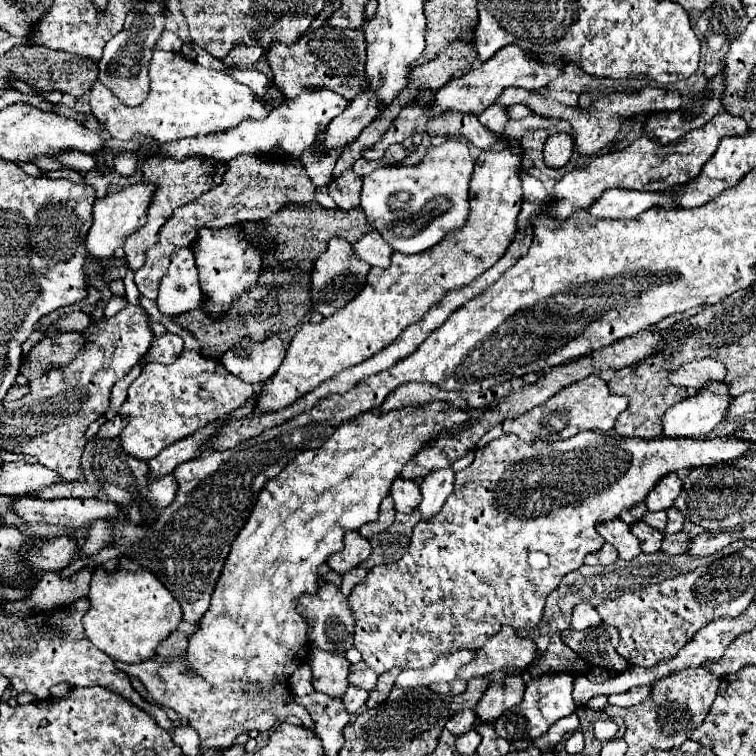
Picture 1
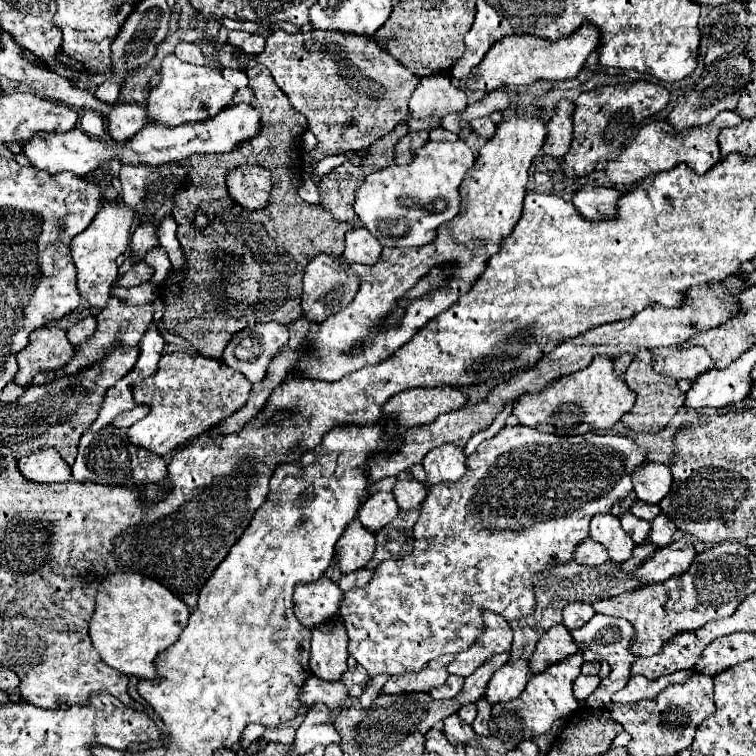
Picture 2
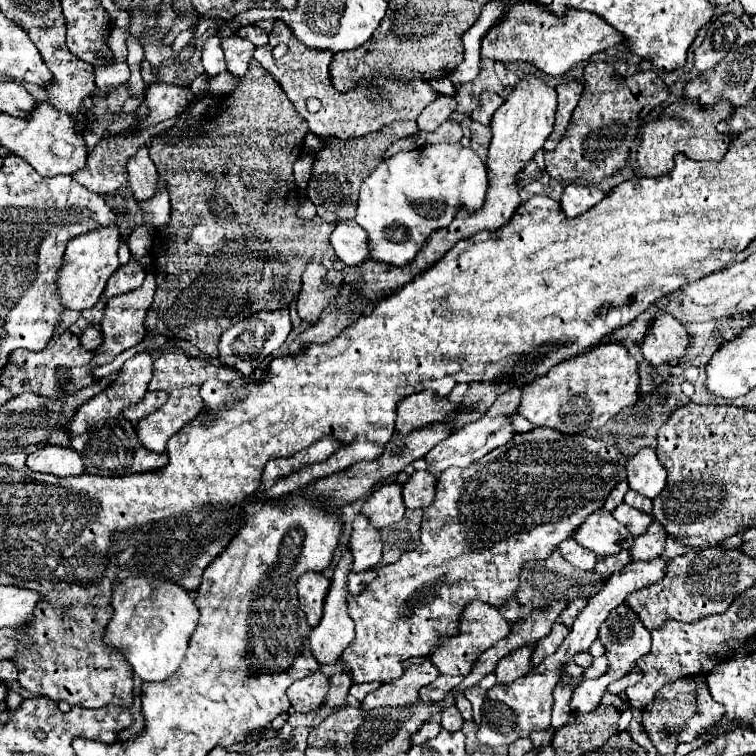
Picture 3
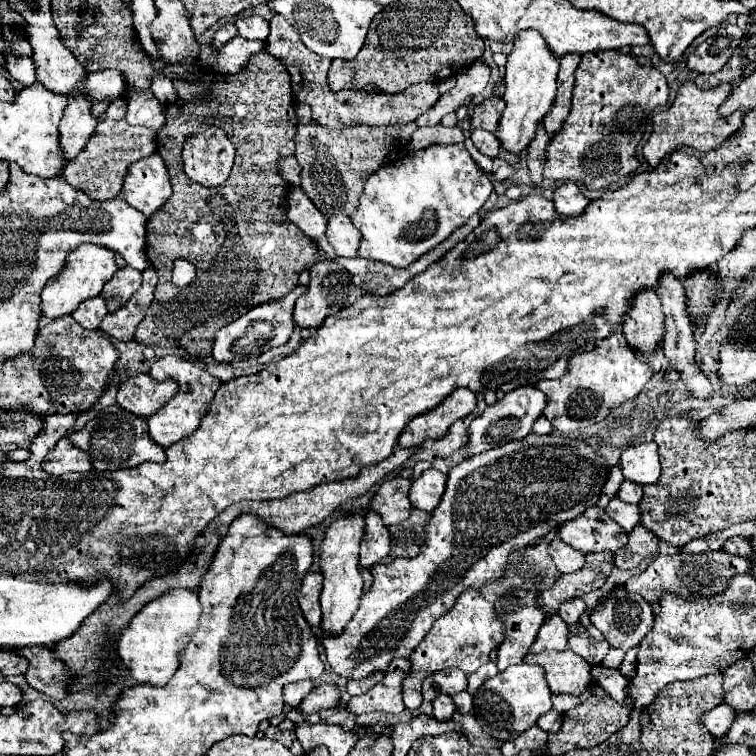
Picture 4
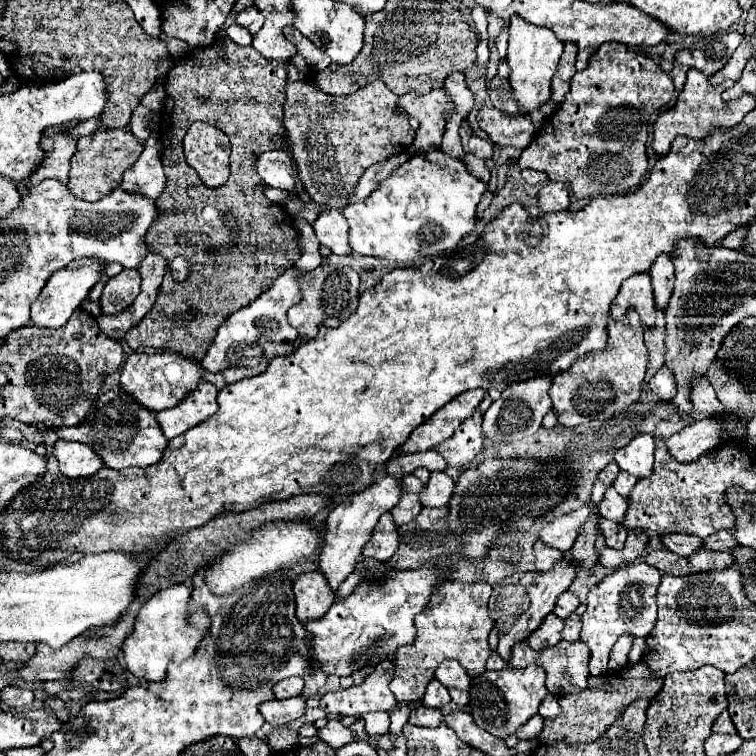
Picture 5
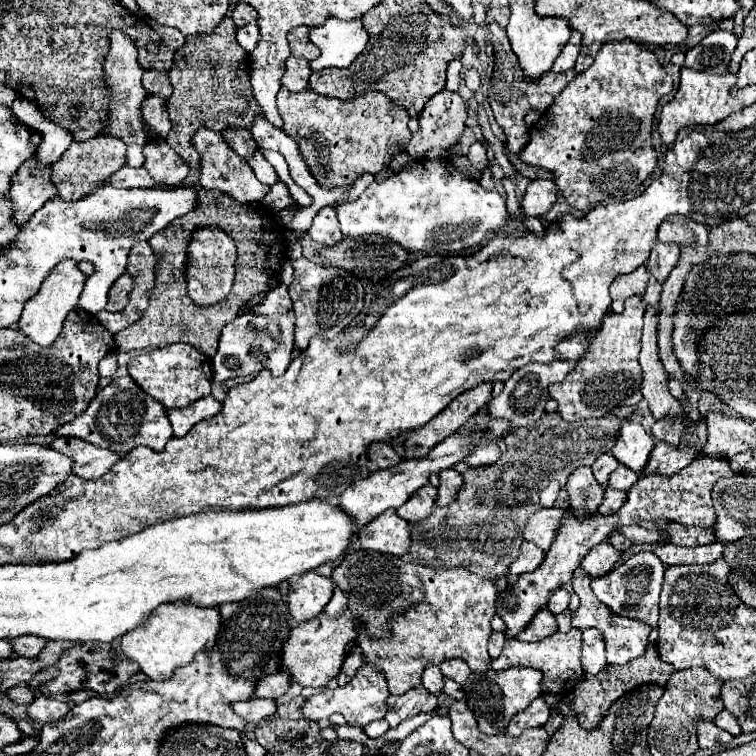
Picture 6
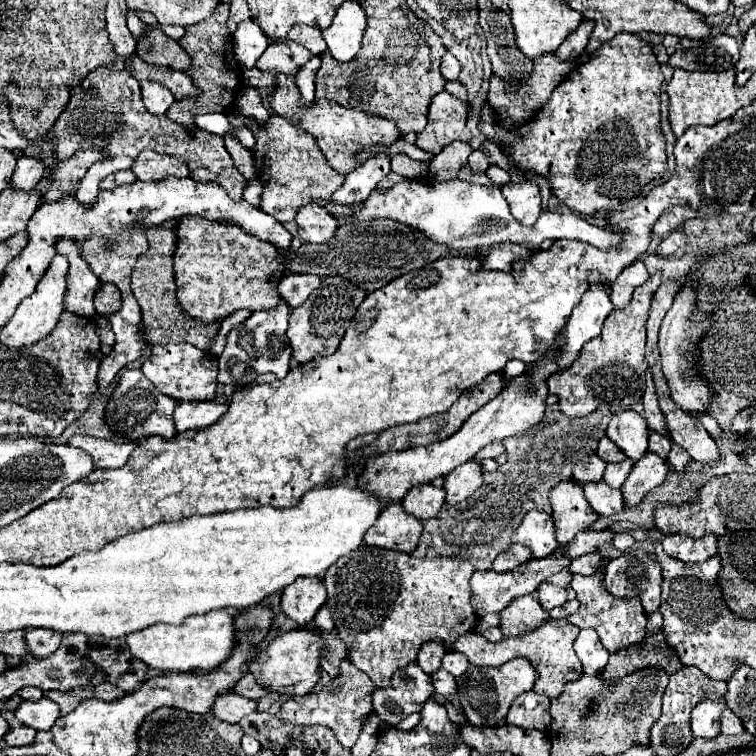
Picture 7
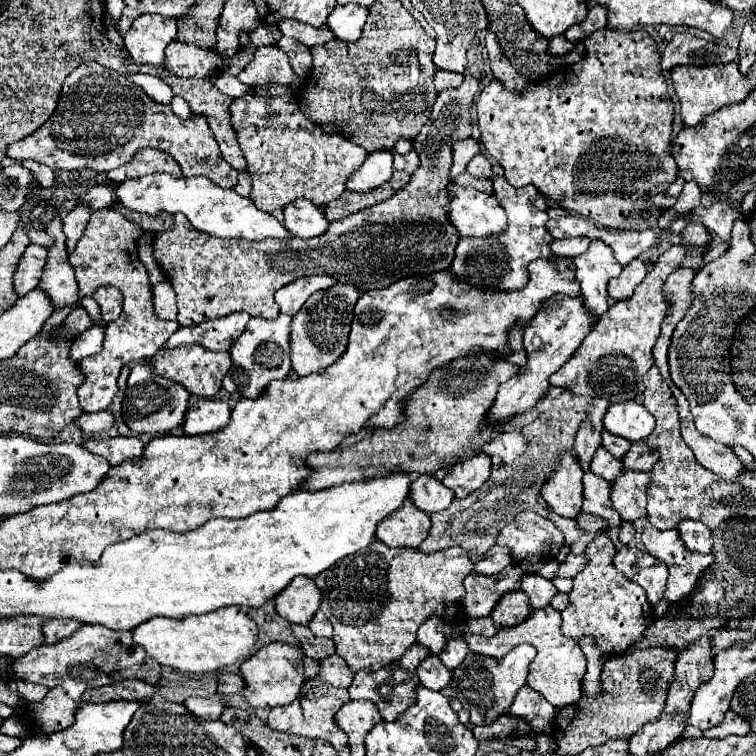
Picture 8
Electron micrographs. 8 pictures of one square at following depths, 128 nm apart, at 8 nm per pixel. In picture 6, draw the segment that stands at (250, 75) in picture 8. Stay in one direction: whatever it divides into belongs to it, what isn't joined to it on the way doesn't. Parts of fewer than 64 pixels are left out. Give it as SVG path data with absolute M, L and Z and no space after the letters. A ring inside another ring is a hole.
M290 56L286 62L286 72L282 76L282 86L290 92L300 92L308 86L310 74L312 74L312 68L306 58Z

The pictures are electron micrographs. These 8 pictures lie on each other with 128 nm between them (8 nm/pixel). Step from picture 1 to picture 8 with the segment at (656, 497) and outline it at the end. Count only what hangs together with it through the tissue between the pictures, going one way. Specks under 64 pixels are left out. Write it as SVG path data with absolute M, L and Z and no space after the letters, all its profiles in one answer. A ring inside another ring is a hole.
M628 400L608 408L604 416L604 428L614 436L640 442L652 432L654 416L644 408L644 404Z

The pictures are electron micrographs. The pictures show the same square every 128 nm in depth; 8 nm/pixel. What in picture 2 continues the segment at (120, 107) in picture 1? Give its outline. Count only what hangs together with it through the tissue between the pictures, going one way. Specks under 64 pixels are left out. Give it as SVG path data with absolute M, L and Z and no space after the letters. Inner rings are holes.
M174 54L166 56L160 66L162 80L150 90L148 96L148 118L162 126L180 126L188 122L206 122L218 112L234 106L236 88L222 78L216 68L194 66L178 60Z

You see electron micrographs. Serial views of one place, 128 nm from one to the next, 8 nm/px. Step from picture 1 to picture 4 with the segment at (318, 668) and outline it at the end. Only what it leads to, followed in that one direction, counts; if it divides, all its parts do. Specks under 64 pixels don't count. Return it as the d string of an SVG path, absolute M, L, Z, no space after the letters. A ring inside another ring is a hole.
M352 512L348 516L340 516L332 522L330 528L326 528L326 538L322 542L322 554L320 554L320 566L324 576L324 588L320 594L322 604L322 624L318 632L318 640L324 640L326 636L338 636L342 634L344 624L354 616L358 608L358 600L362 596L362 576L358 568L358 550L364 530L364 512Z

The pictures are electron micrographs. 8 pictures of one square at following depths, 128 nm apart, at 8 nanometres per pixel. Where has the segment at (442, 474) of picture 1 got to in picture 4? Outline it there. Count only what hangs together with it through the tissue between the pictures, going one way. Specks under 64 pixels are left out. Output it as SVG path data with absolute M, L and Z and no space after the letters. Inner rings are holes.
M524 386L508 392L502 400L498 400L494 406L488 406L482 415L472 421L468 428L468 446L464 448L464 456L480 454L484 450L492 450L512 440L525 438L532 431L535 421L542 416L546 402L545 394L532 386Z

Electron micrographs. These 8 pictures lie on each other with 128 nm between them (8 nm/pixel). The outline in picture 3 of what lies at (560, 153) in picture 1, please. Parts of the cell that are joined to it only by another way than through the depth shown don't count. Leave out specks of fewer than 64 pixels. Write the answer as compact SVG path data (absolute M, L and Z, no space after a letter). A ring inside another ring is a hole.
M578 80L566 82L556 86L556 94L558 94L558 110L556 110L556 122L554 122L554 132L548 136L544 150L554 150L556 144L560 142L560 138L564 136L568 124L570 124L570 116L580 100L582 94L582 84Z

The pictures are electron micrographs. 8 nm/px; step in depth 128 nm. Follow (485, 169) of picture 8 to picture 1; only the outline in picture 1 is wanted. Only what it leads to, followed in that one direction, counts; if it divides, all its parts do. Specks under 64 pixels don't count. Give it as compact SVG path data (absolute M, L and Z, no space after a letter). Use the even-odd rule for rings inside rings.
M494 104L494 106L486 108L486 112L482 112L478 118L480 118L482 124L484 124L486 128L490 128L492 132L502 132L504 126L506 126L506 122L510 120L510 118L508 118L508 108L502 106L502 104Z

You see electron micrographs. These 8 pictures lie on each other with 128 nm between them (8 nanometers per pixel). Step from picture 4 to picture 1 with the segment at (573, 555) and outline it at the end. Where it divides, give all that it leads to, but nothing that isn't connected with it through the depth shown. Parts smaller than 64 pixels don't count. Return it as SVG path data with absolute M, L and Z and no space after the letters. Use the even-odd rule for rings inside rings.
M604 544L602 550L596 554L596 558L598 558L598 564L602 564L602 566L614 564L618 558L618 550L612 544Z

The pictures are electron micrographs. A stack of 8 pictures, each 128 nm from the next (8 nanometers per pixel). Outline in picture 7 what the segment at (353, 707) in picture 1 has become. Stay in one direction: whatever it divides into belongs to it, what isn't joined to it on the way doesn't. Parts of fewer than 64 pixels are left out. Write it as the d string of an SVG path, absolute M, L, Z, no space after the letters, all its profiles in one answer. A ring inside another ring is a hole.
M248 672L248 674L244 674L244 678L236 684L234 692L240 694L240 696L246 696L246 698L250 698L250 700L258 700L258 698L266 696L270 690L268 690L268 688L262 688L262 684L258 684L258 680Z

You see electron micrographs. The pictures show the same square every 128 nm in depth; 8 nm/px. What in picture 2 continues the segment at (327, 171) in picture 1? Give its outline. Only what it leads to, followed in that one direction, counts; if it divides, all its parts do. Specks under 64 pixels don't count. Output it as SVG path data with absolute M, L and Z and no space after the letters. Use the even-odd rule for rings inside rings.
M274 30L256 60L270 70L292 106L306 116L308 130L318 140L316 148L306 152L302 160L306 178L312 178L312 166L322 158L366 148L400 124L408 114L408 100L420 82L418 76L372 38L342 36L342 32L310 30L290 34ZM350 118L354 118L354 124L346 126Z

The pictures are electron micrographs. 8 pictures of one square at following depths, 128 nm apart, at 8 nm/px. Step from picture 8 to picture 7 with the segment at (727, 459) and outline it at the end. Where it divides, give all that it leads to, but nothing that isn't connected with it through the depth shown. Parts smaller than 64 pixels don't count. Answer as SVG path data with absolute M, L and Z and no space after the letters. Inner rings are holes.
M660 366L660 388L656 388L656 396L666 416L666 428L670 432L670 438L678 446L682 446L694 460L702 464L716 464L720 458L716 442L710 438L706 428L698 420L694 420L694 416L690 416L688 412L682 412L682 408L674 404L668 392L666 378L662 374L662 366Z

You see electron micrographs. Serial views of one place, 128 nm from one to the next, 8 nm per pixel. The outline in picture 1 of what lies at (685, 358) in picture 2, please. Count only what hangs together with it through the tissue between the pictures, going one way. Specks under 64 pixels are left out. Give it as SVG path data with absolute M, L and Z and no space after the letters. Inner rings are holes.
M704 358L704 360L694 360L682 366L678 372L670 374L670 382L676 386L702 390L710 380L724 382L724 376L726 376L726 366L722 362Z

